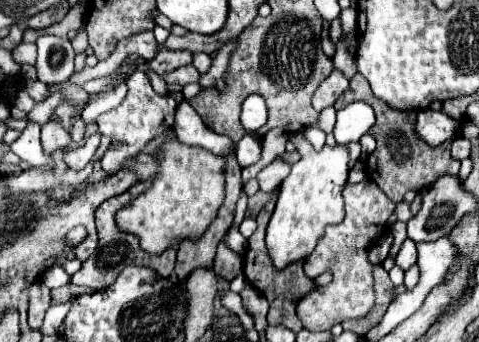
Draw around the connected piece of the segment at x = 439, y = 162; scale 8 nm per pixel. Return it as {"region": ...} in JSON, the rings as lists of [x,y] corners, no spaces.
{"region":[[[355,74],[351,78],[351,86],[349,90],[337,98],[335,108],[341,110],[345,108],[345,102],[357,102],[363,100],[367,102],[377,116],[377,122],[373,126],[373,136],[377,140],[377,148],[375,152],[369,156],[369,166],[367,166],[367,176],[393,200],[393,202],[401,202],[405,198],[405,194],[409,190],[423,190],[427,188],[427,184],[435,182],[435,178],[439,178],[439,174],[457,174],[459,172],[459,160],[455,160],[449,154],[449,144],[443,144],[439,148],[431,148],[425,142],[419,142],[419,138],[415,138],[415,112],[397,112],[391,110],[391,106],[379,102],[379,98],[375,98],[371,94],[369,82],[361,76]]]}

